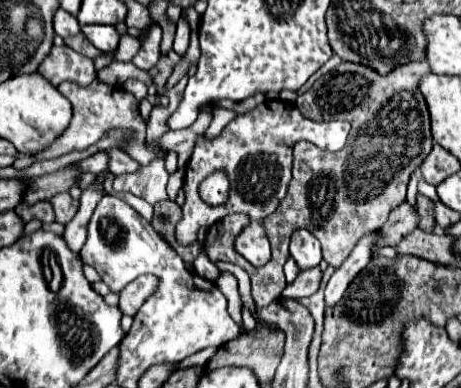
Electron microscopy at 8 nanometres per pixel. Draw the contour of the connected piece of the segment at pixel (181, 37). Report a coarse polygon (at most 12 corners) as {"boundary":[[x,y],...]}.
{"boundary":[[181,16],[176,24],[172,49],[183,56],[191,29]]}

